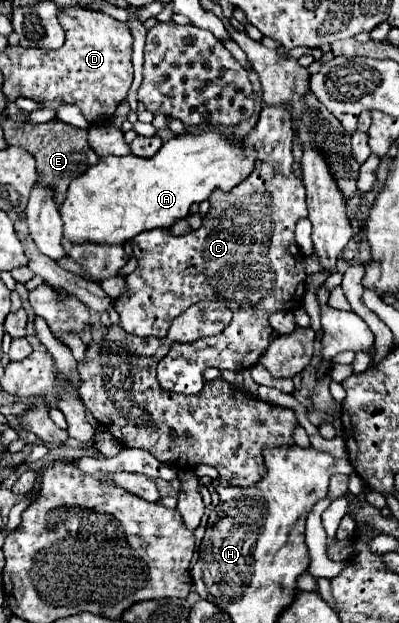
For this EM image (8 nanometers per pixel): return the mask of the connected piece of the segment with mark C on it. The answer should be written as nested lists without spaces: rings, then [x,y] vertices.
[[[262,105],[260,119],[254,129],[246,135],[246,145],[258,151],[256,167],[250,173],[250,179],[244,179],[242,185],[236,185],[230,193],[214,193],[210,199],[210,211],[202,219],[202,227],[198,231],[190,231],[188,235],[174,237],[168,229],[154,229],[142,235],[136,235],[128,241],[134,249],[134,257],[138,261],[136,269],[126,277],[126,291],[114,301],[114,309],[120,315],[120,325],[126,333],[132,335],[154,335],[166,337],[170,323],[184,313],[190,305],[202,299],[218,299],[224,301],[232,311],[230,325],[218,333],[216,337],[202,337],[192,343],[172,343],[168,355],[158,363],[158,381],[166,391],[196,395],[204,387],[202,371],[206,367],[244,371],[254,367],[262,353],[266,351],[272,327],[268,317],[274,311],[294,311],[302,307],[304,297],[304,255],[294,241],[296,223],[306,217],[306,189],[302,179],[298,179],[292,171],[292,115],[286,107],[266,107]]]

